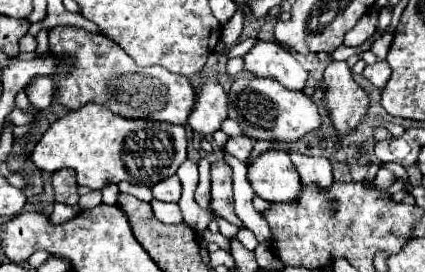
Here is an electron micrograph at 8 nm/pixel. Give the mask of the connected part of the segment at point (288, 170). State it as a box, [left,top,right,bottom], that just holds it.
[248,150,302,202]

